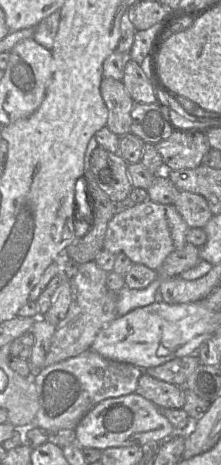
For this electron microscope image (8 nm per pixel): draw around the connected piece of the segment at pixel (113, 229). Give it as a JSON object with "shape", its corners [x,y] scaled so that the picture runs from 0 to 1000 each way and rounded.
{"shape":[[[661,430],[516,460],[489,477],[466,535],[520,548],[561,544],[602,566],[710,583],[769,544],[846,523],[851,492],[855,486],[787,441]]]}

